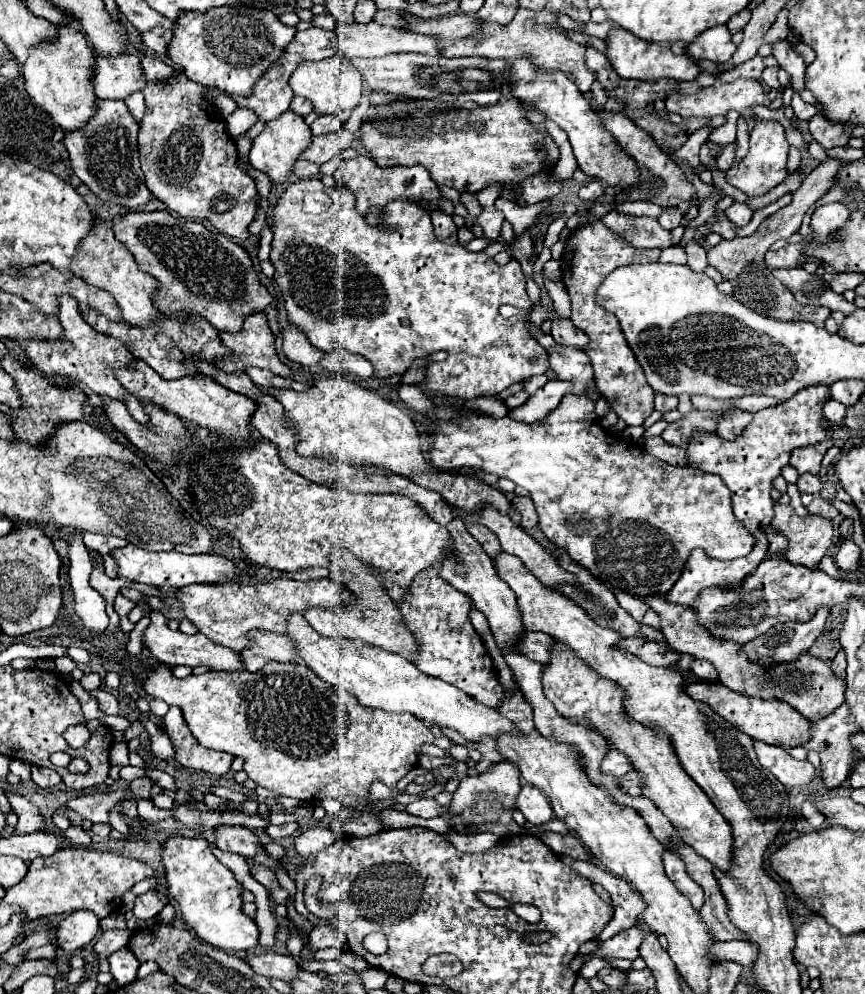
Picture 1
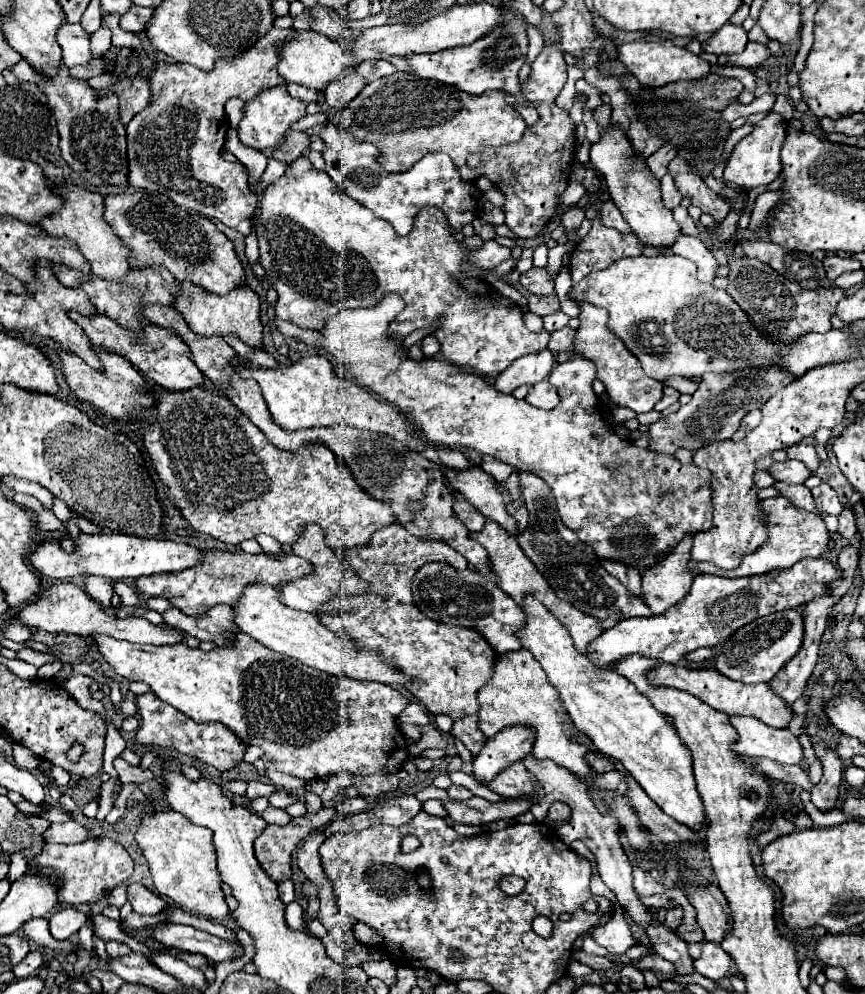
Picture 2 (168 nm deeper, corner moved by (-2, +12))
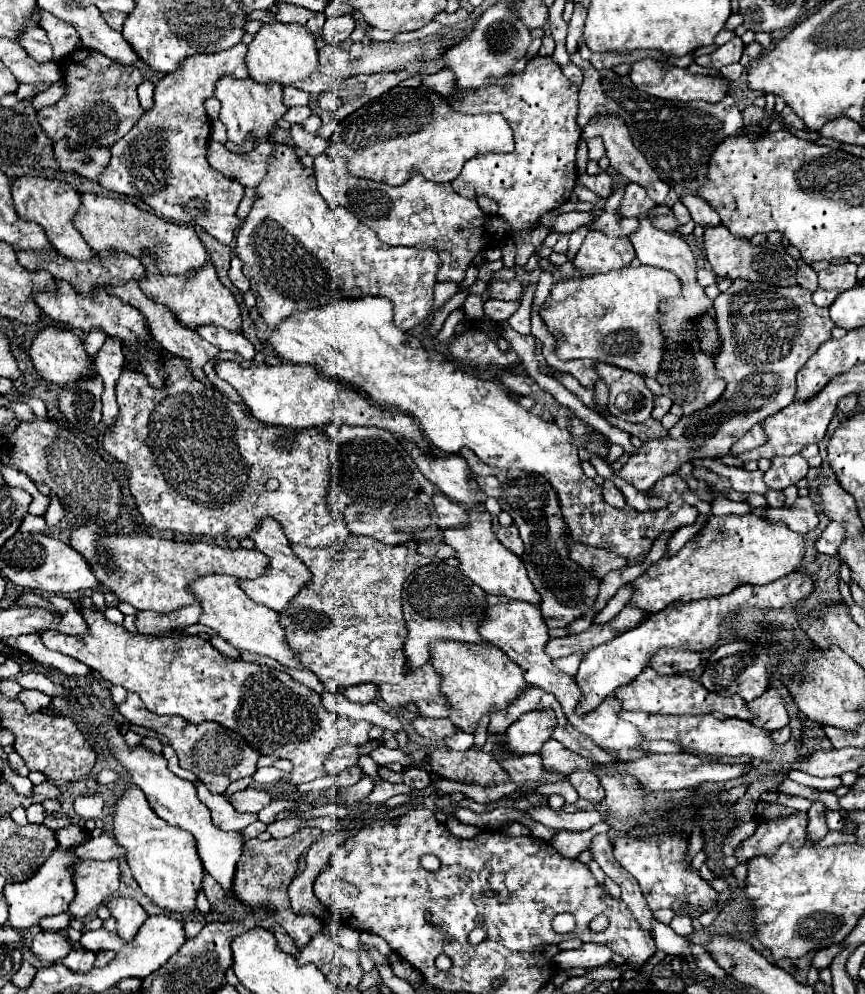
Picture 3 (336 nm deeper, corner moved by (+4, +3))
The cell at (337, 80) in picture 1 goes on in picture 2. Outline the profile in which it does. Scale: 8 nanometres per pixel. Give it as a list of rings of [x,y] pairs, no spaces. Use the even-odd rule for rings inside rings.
[[[297,30],[297,34],[291,36],[291,40],[285,42],[279,50],[277,70],[285,82],[303,84],[313,90],[325,90],[331,82],[345,76],[345,72],[349,70],[349,58],[351,52],[345,50],[337,40],[331,40],[313,30]]]

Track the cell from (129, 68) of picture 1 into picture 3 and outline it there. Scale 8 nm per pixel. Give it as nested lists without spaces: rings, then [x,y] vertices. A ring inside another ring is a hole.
[[[29,27],[25,35],[21,35],[19,45],[25,47],[25,51],[29,51],[29,55],[33,55],[33,59],[37,59],[39,63],[53,61],[53,45],[45,29],[41,27]]]

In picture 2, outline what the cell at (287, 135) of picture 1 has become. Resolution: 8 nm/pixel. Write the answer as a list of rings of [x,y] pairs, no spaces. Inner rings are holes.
[[[275,86],[271,90],[261,90],[253,100],[245,102],[243,118],[241,118],[239,128],[237,128],[239,140],[245,146],[251,146],[251,148],[257,148],[261,152],[267,152],[267,150],[275,148],[285,138],[289,126],[293,122],[297,122],[299,118],[303,118],[303,116],[305,116],[305,104],[291,98],[285,86]]]

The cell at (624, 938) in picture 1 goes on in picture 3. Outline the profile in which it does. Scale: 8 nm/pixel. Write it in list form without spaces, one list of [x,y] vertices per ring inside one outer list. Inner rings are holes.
[[[583,943],[579,949],[561,951],[559,955],[553,957],[553,961],[561,969],[571,969],[571,967],[595,969],[607,965],[611,961],[611,955],[613,955],[611,947],[605,947],[601,943]]]

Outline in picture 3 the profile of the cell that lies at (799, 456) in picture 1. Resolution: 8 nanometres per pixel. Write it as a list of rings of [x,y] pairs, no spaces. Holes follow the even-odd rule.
[[[801,453],[791,457],[773,457],[771,467],[765,473],[765,483],[769,483],[771,489],[781,491],[787,485],[799,483],[807,475],[807,471],[809,471],[809,463]]]

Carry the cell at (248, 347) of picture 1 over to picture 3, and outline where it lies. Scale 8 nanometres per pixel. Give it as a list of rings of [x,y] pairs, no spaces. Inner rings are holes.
[[[143,255],[141,263],[145,265],[147,271],[147,277],[139,283],[141,291],[145,291],[145,295],[155,303],[165,305],[185,327],[195,331],[195,327],[215,325],[215,327],[227,327],[229,331],[241,333],[241,307],[235,295],[219,281],[213,265],[207,265],[191,273],[189,277],[177,277],[177,275],[161,275],[149,255]]]

